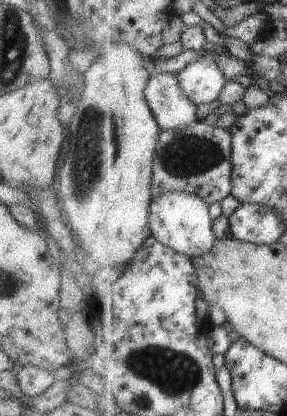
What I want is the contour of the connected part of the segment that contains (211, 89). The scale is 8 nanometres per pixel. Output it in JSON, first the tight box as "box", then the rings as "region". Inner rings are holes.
{"box":[179,49,229,106],"region":[[[216,49],[206,51],[204,58],[192,62],[179,74],[184,92],[198,106],[220,99],[220,94],[229,81],[218,64],[222,52],[216,51]]]}

